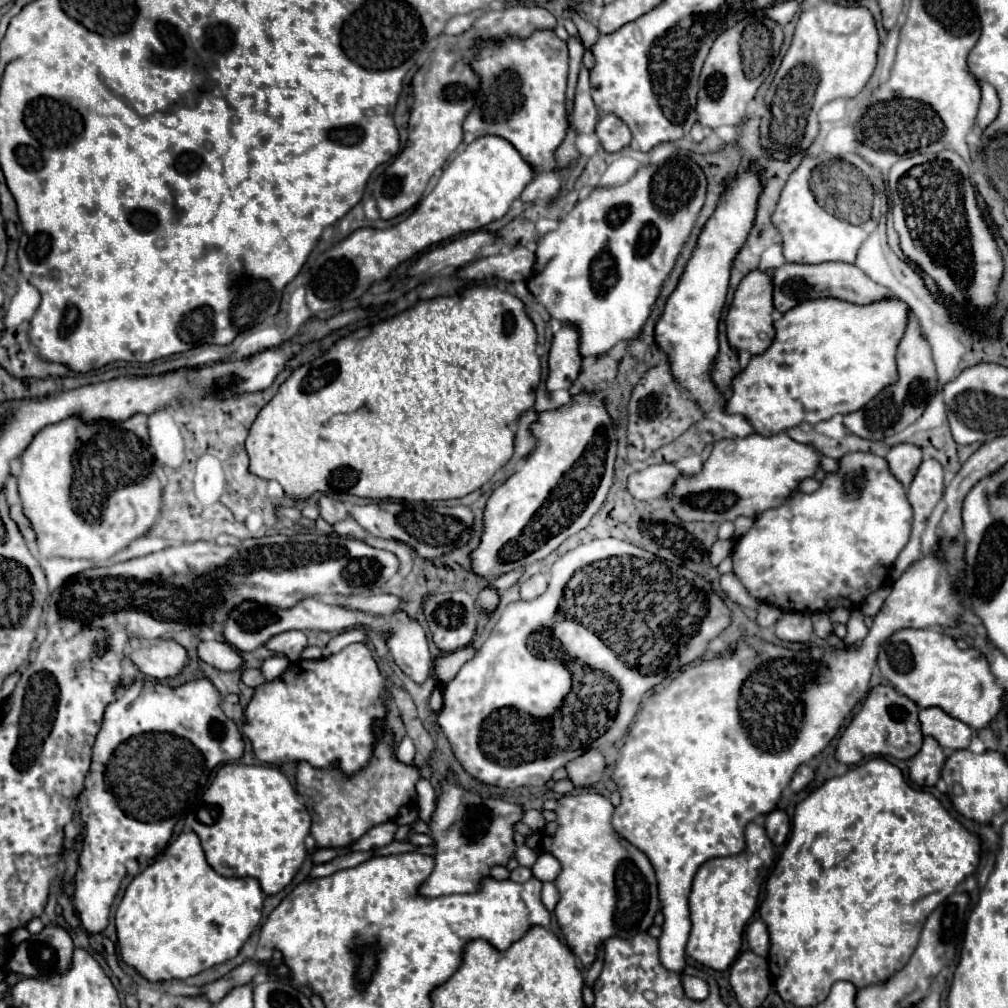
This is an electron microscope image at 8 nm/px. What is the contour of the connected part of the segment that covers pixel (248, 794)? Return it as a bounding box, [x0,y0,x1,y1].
[188,763,310,895]

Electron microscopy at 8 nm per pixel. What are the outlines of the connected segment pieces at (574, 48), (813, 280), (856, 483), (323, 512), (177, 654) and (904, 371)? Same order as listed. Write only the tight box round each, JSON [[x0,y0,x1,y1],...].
[[568,37,582,111],[772,263,894,313],[734,453,910,613],[318,495,348,525],[128,639,188,679],[844,313,936,441]]

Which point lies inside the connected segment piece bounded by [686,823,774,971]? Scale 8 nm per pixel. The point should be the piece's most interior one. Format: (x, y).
(723, 898)

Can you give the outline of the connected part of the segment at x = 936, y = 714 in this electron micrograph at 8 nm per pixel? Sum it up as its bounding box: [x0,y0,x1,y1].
[920,707,972,751]

